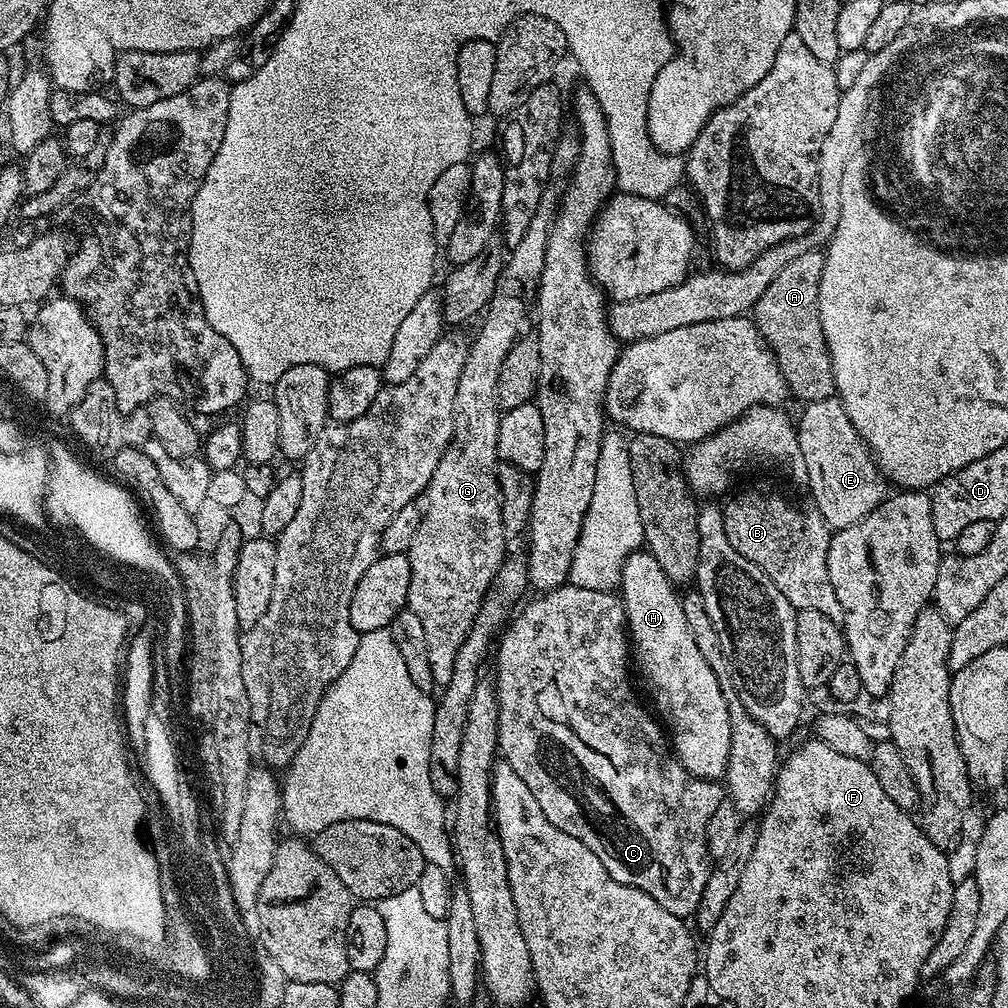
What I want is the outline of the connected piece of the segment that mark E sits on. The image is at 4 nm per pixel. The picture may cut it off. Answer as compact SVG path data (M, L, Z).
M835 396L824 398L822 401L814 401L804 404L800 420L795 421L798 434L798 446L802 450L802 462L804 463L803 475L808 476L808 488L812 491L811 503L814 505L820 517L823 518L829 529L845 528L851 524L859 524L862 518L871 516L872 511L889 495L890 488L864 440L854 430L850 418L846 418L846 410L842 402Z

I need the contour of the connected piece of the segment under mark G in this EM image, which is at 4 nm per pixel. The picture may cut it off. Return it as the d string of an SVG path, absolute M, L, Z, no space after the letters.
M545 187L538 202L538 210L534 218L530 218L530 226L526 226L526 234L522 234L522 242L518 242L518 246L514 246L507 253L498 286L479 321L480 333L472 344L470 342L467 345L462 374L456 387L456 416L452 419L452 441L442 454L432 474L432 480L424 488L420 525L406 553L410 562L410 590L406 608L407 611L418 614L418 619L422 621L422 631L426 634L426 654L430 658L430 674L433 685L436 686L450 682L454 658L458 658L458 646L462 646L464 636L470 630L480 603L506 555L504 513L500 506L500 491L496 482L498 422L502 412L496 403L495 386L507 352L518 339L516 330L520 326L524 310L527 304L529 307L530 297L540 283L542 266L546 262L546 242L552 223L556 221L556 209L560 207L562 195L559 187L552 187Z

